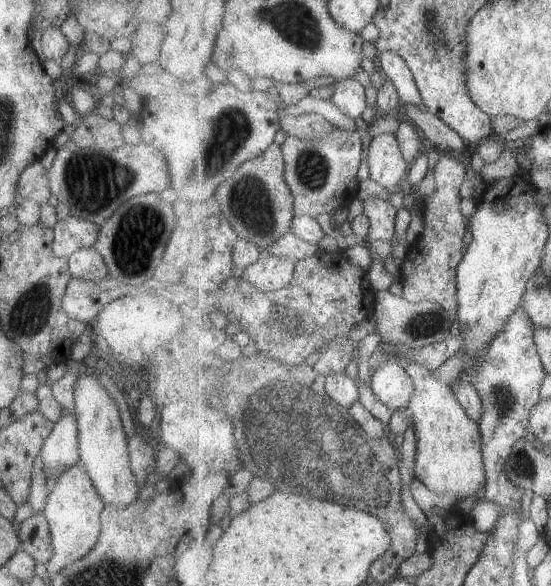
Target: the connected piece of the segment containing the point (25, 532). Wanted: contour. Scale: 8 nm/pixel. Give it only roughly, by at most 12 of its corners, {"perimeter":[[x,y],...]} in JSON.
{"perimeter":[[47,518],[20,525],[20,549],[36,562],[53,557]]}

